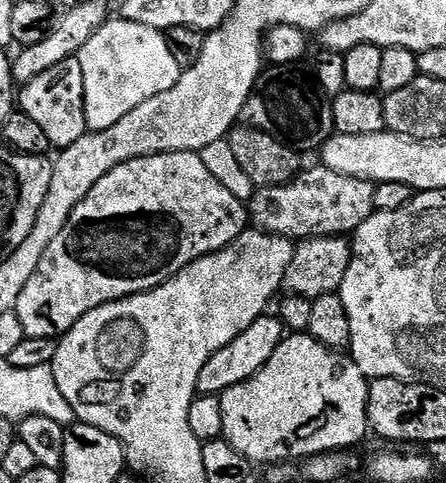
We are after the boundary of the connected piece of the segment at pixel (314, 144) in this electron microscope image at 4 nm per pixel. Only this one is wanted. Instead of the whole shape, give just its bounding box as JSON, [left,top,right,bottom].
[242,66,336,154]

